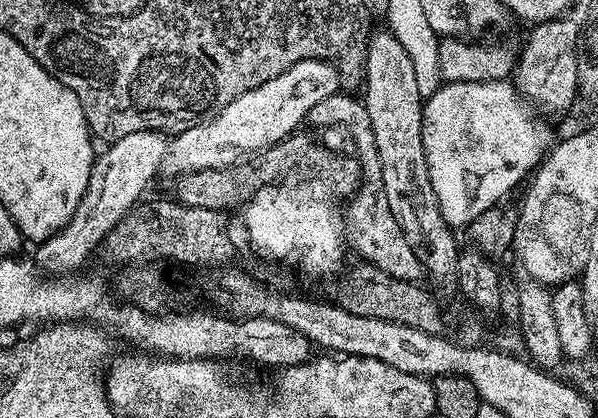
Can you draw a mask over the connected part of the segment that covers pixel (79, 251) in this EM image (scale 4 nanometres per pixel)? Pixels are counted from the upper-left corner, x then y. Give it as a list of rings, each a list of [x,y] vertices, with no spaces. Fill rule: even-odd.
[[[140,131],[134,135],[126,135],[122,139],[111,142],[105,148],[108,150],[101,157],[99,154],[93,160],[92,170],[90,171],[90,183],[86,183],[86,195],[82,195],[82,203],[78,203],[78,211],[74,211],[70,223],[66,223],[66,227],[62,227],[62,231],[58,231],[50,239],[41,241],[35,246],[35,264],[48,275],[72,275],[80,271],[80,268],[87,263],[88,256],[95,249],[97,252],[98,246],[103,244],[105,238],[108,237],[109,231],[127,213],[137,208],[139,201],[136,200],[147,191],[148,184],[152,181],[152,176],[155,175],[159,167],[161,169],[165,164],[169,144],[169,138],[159,131]]]

